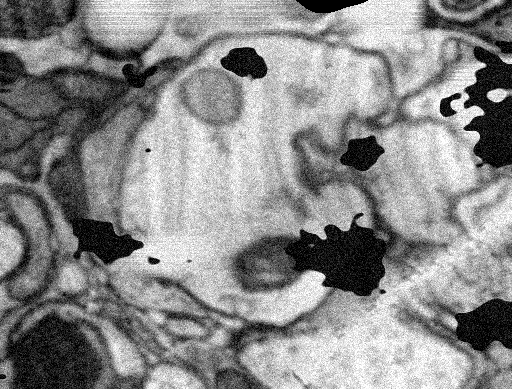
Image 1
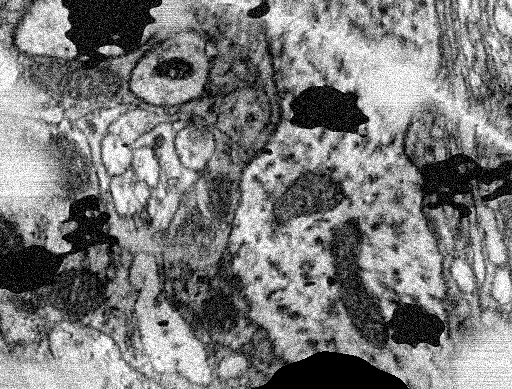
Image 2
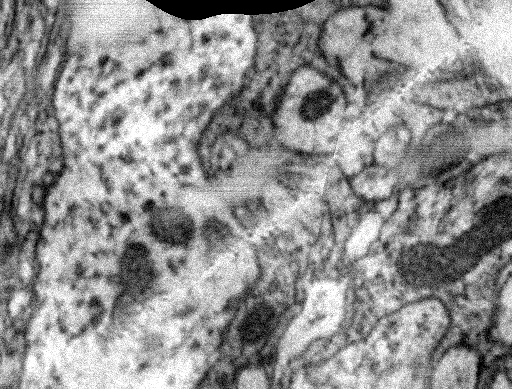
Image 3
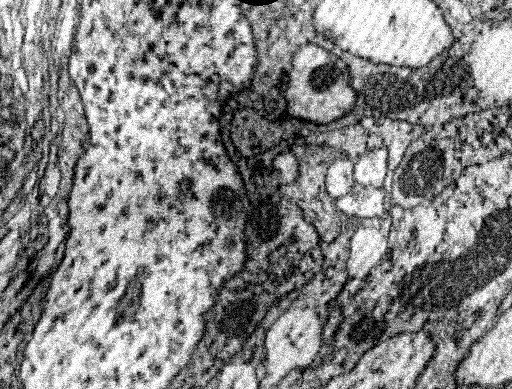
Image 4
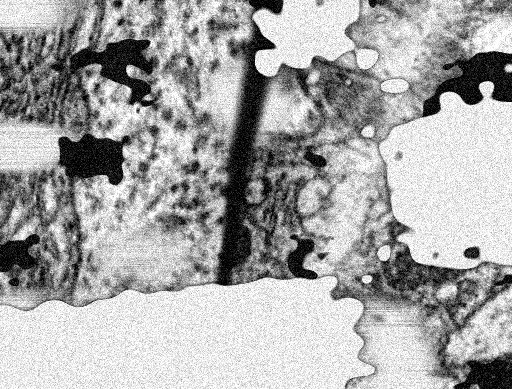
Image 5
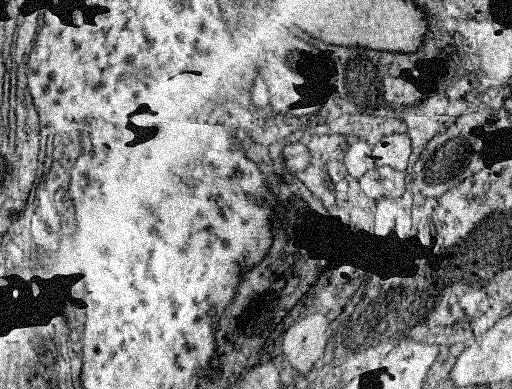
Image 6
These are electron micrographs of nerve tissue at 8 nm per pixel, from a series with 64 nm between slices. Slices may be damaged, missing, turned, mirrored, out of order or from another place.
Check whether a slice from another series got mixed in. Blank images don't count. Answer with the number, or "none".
1

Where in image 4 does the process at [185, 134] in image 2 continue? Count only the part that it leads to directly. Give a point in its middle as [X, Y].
[286, 171]

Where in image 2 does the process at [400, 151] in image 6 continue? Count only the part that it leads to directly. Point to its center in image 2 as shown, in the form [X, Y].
[116, 157]

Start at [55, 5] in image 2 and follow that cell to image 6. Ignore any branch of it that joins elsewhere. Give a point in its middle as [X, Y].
[326, 7]

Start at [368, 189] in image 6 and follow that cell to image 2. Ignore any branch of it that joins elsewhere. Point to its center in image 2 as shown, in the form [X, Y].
[128, 195]

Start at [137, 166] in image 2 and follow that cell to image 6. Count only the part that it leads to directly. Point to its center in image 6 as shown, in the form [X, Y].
[358, 160]

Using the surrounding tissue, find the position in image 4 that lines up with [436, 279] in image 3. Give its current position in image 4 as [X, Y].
[437, 304]

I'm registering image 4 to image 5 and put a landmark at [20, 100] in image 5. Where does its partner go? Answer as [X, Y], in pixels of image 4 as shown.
[14, 95]

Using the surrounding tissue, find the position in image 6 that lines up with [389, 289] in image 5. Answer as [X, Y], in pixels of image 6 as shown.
[423, 292]

